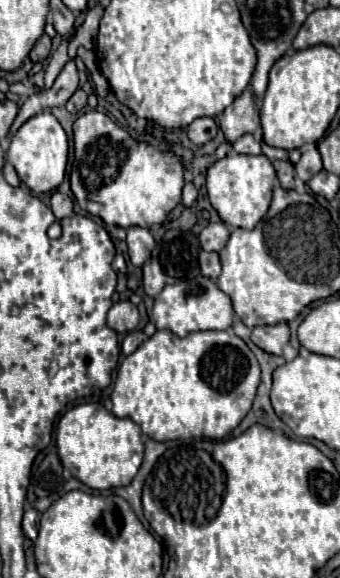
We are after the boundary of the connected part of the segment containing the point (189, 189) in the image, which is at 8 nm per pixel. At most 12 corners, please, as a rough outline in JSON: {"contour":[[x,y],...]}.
{"contour":[[192,182],[185,183],[182,203],[187,208],[197,199],[198,192]]}

